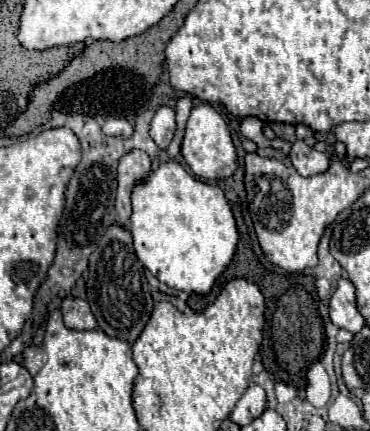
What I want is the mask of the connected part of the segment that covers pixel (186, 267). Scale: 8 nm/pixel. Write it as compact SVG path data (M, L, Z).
M162 162L156 170L148 174L148 178L136 180L132 190L132 216L130 216L130 232L134 240L134 250L146 270L150 270L160 282L170 288L208 294L214 286L214 280L222 274L222 270L230 264L236 244L238 230L224 192L218 186L210 186L192 178L184 166L178 162Z

